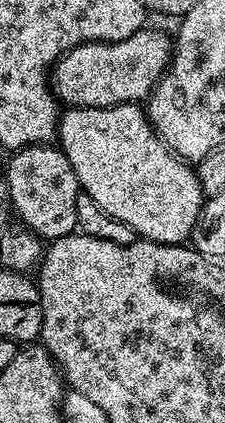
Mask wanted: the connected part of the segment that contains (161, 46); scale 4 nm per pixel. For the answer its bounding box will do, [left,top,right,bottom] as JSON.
[49,29,173,107]

